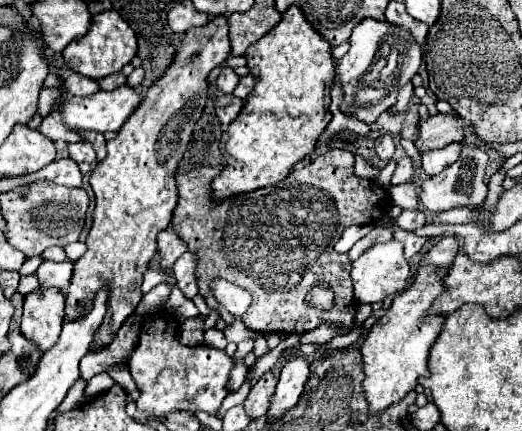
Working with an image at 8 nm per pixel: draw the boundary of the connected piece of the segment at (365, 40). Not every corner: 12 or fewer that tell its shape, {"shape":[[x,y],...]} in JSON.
{"shape":[[364,19],[336,61],[340,111],[366,125],[418,73],[422,47]]}

